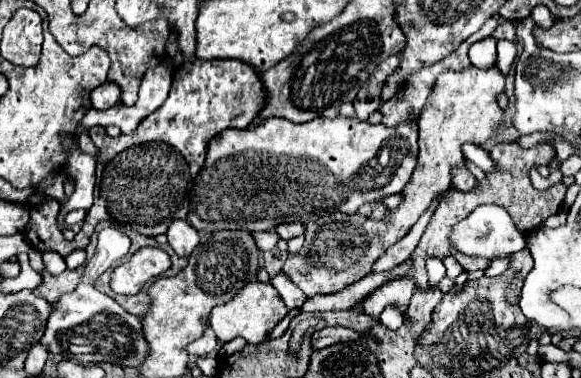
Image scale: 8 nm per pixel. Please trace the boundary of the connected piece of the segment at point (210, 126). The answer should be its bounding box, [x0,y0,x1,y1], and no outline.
[24,59,264,257]

